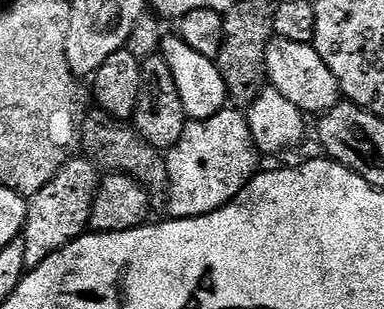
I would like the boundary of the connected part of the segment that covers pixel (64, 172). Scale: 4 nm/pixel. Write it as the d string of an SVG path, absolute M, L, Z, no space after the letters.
M82 158L68 159L45 189L27 199L27 216L21 236L24 268L41 265L41 261L53 257L53 253L65 249L65 245L81 238L88 230L93 201L101 186L101 171L90 158Z

